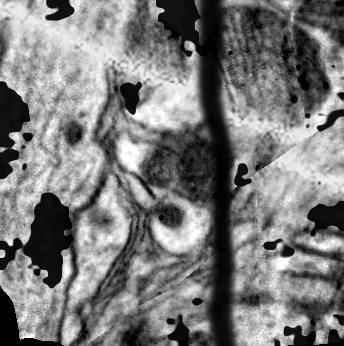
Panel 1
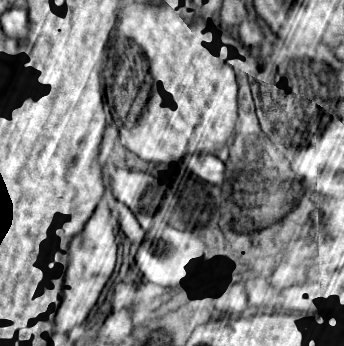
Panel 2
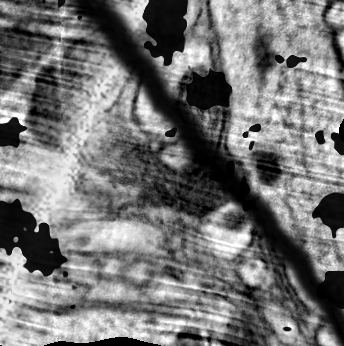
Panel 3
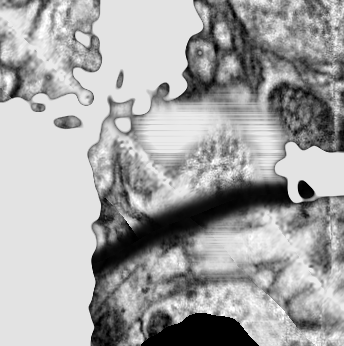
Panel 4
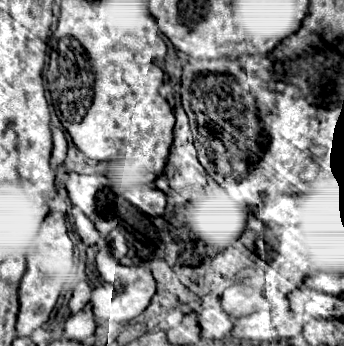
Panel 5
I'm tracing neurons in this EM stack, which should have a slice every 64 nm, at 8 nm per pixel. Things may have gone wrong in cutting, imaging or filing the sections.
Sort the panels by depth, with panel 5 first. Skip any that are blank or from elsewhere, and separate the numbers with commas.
5, 2, 1, 3, 4

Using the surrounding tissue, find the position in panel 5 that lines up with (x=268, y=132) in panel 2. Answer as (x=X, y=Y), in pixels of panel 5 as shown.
(x=207, y=163)

